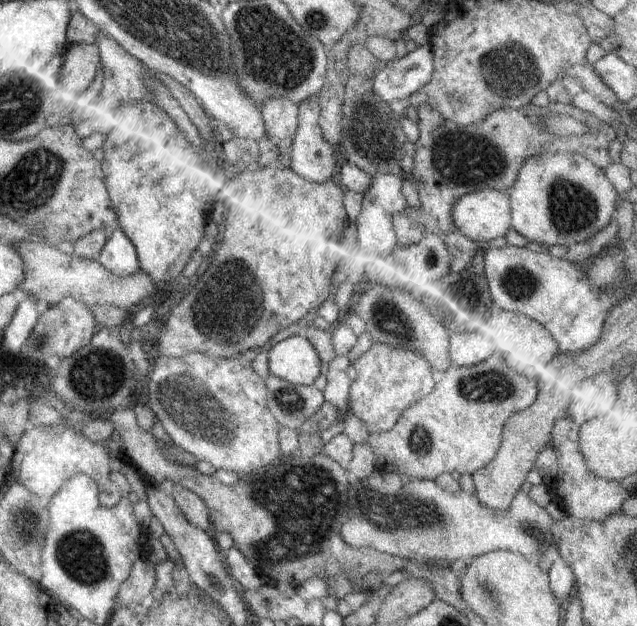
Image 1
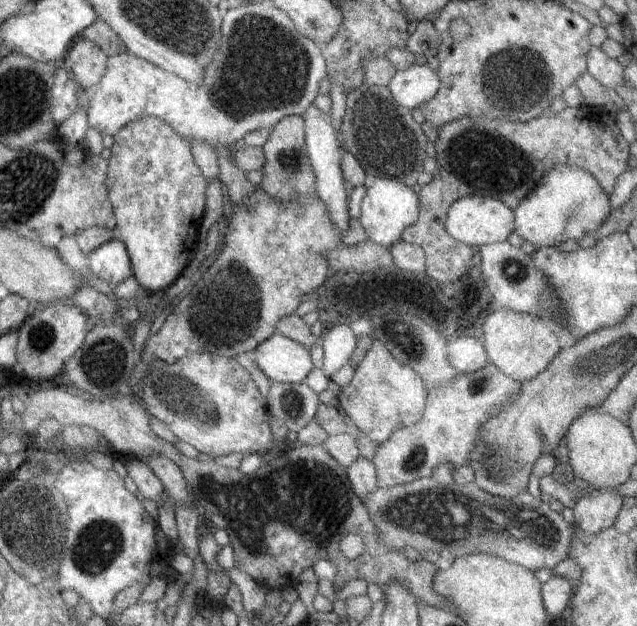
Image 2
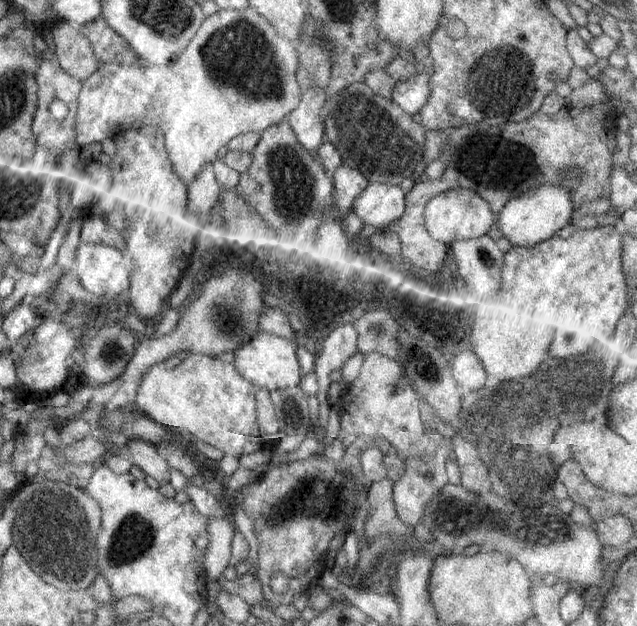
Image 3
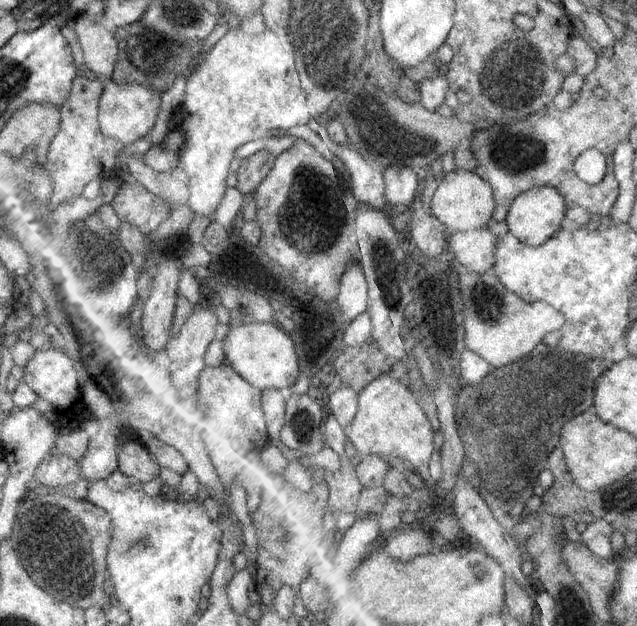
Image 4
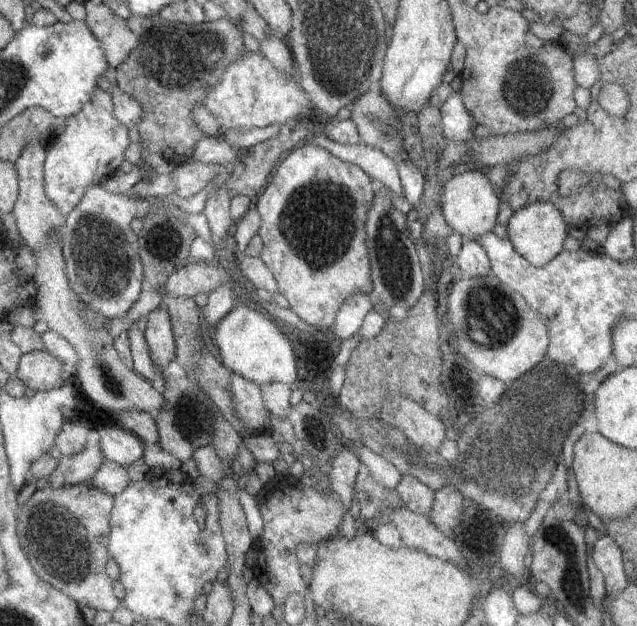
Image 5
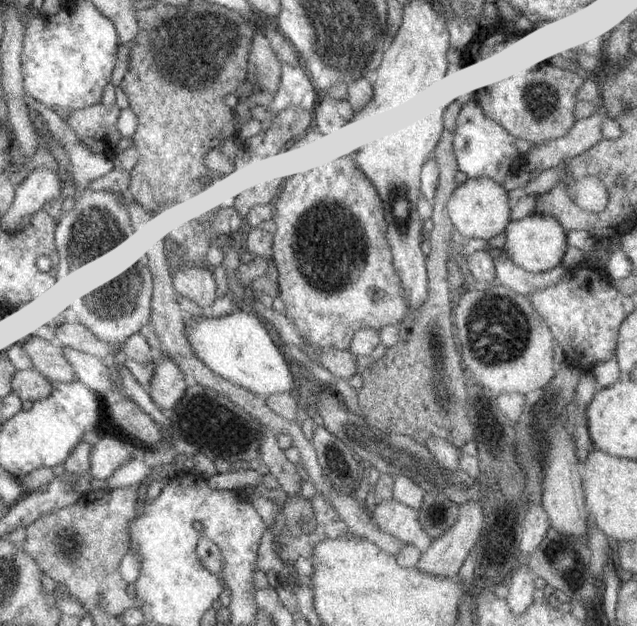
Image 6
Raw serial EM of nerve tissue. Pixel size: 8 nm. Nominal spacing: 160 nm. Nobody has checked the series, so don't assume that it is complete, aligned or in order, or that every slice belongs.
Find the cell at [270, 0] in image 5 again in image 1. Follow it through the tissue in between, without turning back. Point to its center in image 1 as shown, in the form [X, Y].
[327, 14]

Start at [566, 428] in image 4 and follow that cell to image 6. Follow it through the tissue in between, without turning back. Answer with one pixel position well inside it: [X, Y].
[620, 493]

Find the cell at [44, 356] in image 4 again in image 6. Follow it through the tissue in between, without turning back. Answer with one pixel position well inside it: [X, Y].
[29, 384]

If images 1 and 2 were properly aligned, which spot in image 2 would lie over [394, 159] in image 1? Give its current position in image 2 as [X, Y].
[399, 162]

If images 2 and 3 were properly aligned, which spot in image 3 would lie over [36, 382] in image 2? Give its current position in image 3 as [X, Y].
[32, 383]

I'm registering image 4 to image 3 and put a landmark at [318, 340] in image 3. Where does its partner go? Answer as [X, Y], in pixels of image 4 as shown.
[322, 342]

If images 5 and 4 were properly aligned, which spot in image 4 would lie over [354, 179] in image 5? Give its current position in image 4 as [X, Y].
[347, 167]

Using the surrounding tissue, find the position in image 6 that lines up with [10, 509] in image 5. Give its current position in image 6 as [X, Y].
[15, 517]

